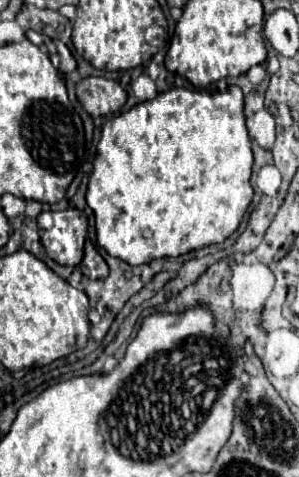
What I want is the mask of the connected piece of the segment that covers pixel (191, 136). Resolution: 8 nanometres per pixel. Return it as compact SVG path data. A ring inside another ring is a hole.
M231 85L231 91L197 91L197 89L169 89L159 93L151 101L137 103L133 109L127 113L121 113L117 117L111 117L103 125L103 135L97 145L97 157L93 161L93 173L89 179L87 187L87 205L93 209L96 227L96 243L100 248L105 249L111 257L117 257L129 265L143 265L153 259L165 259L165 257L179 257L183 253L189 253L193 249L209 247L223 243L227 237L231 237L237 229L239 223L253 199L253 188L249 179L251 179L253 166L253 152L251 139L245 127L245 115L243 115L243 93L237 85Z

